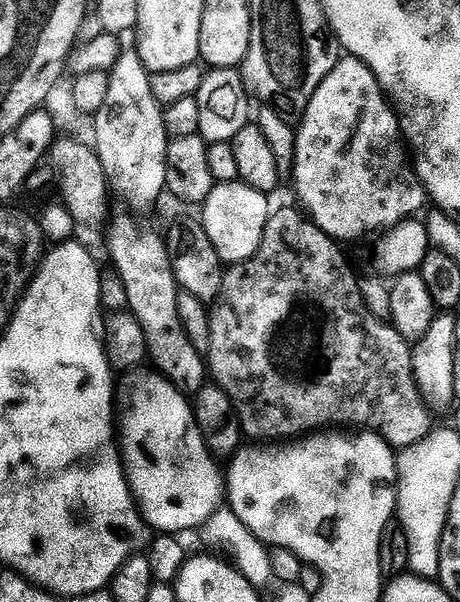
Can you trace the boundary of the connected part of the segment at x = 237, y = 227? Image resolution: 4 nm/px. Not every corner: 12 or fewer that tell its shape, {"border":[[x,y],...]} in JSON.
{"border":[[218,182],[200,225],[222,263],[253,258],[270,199]]}

